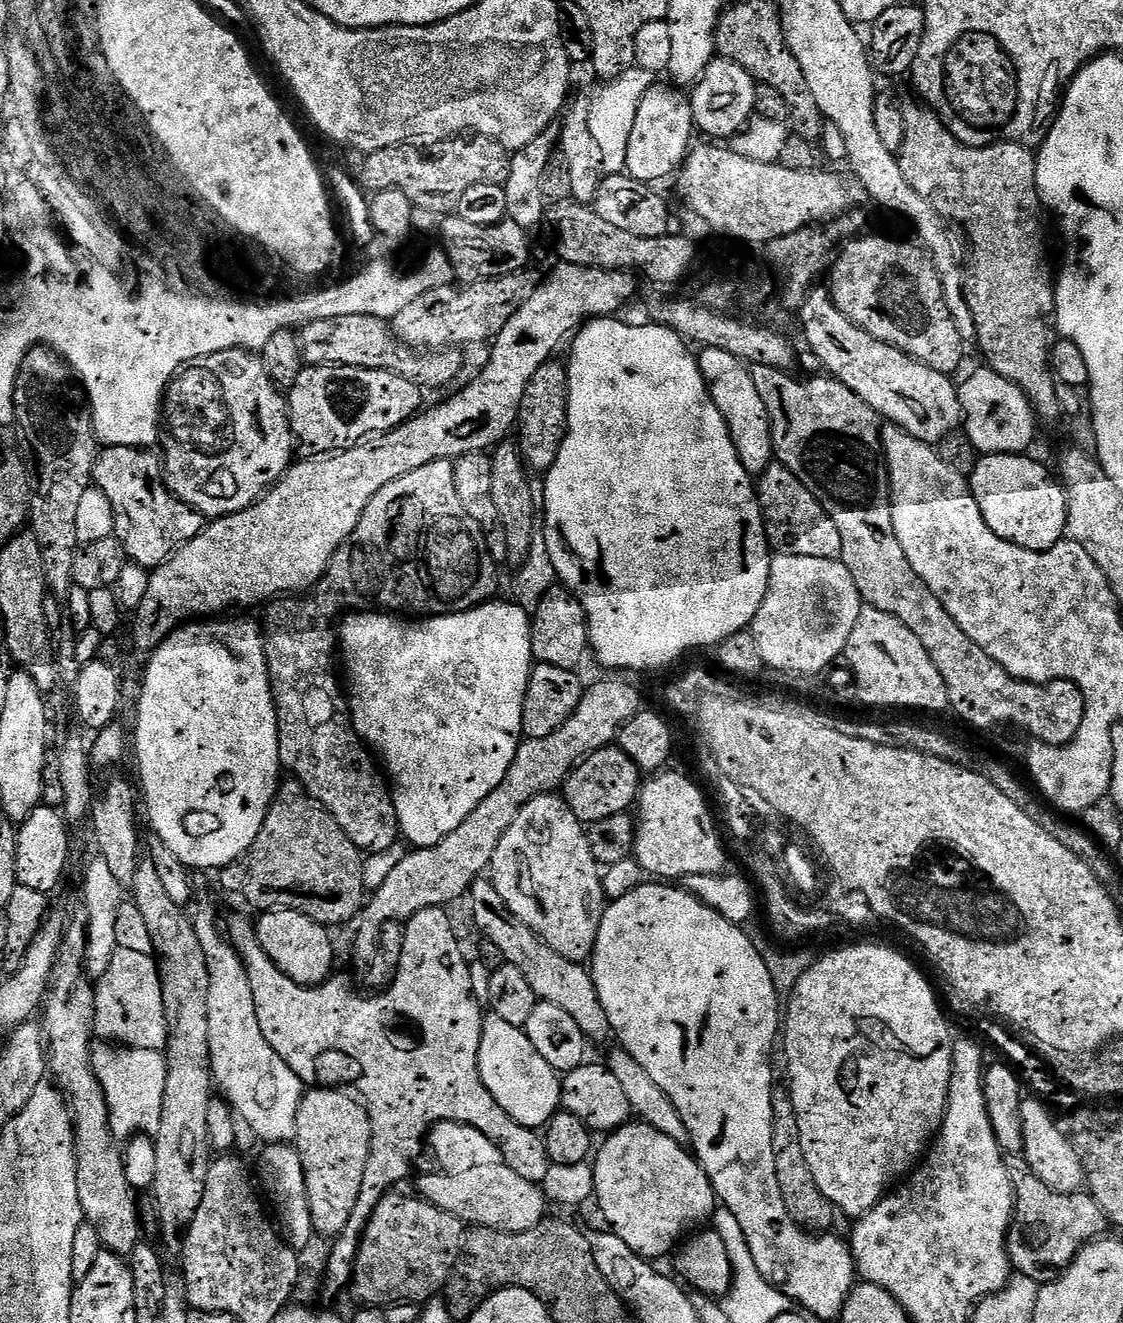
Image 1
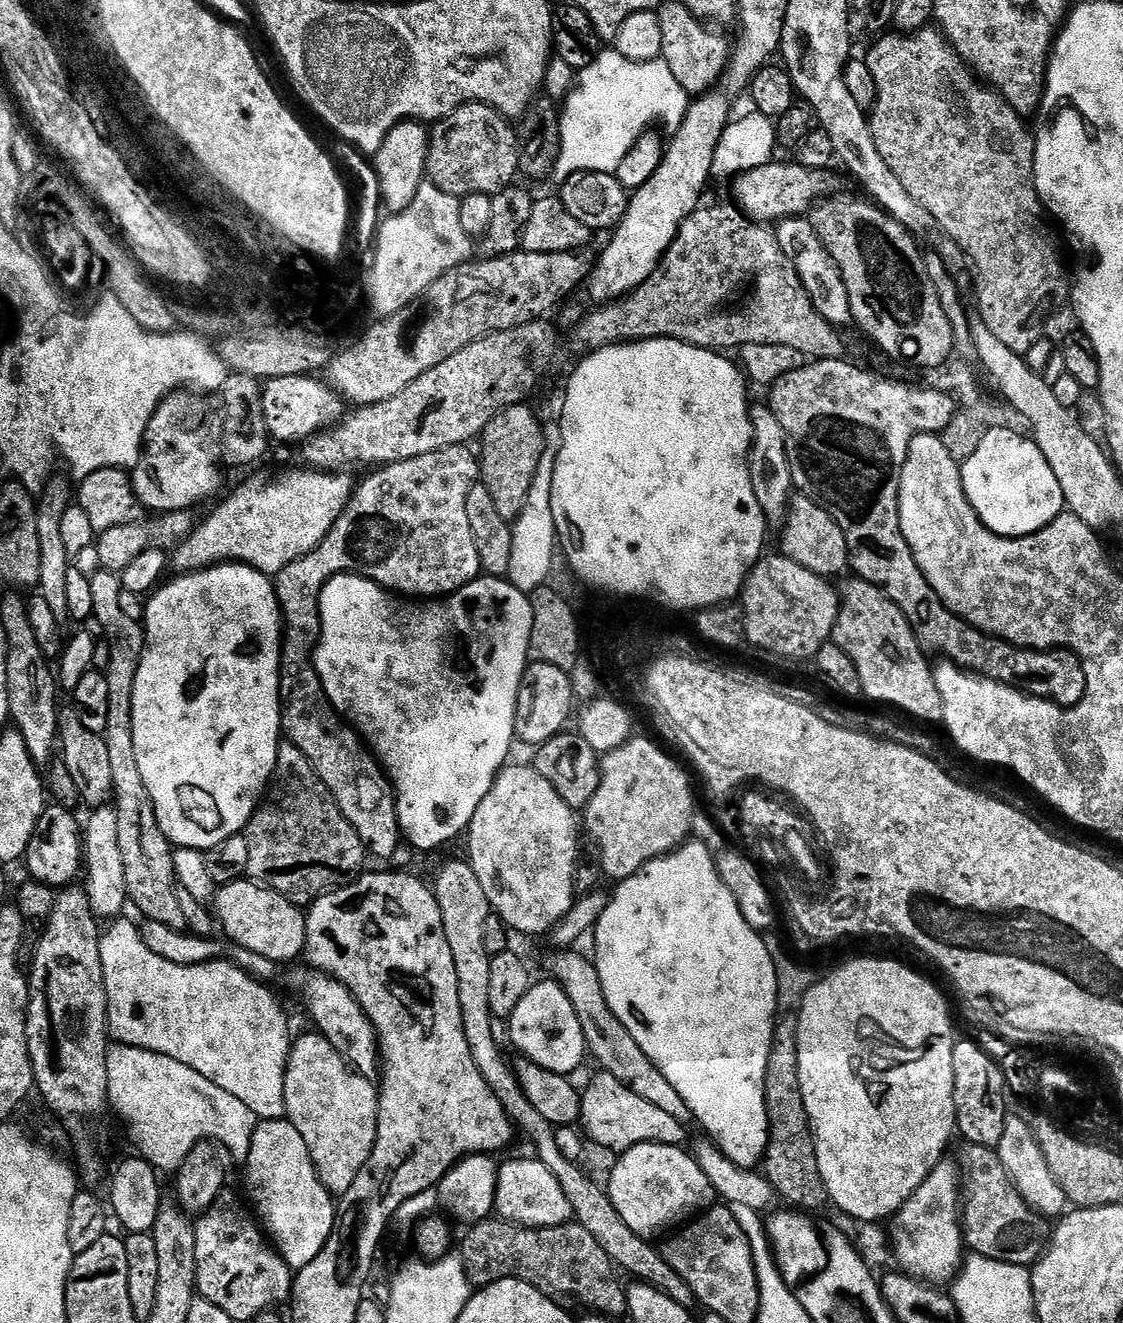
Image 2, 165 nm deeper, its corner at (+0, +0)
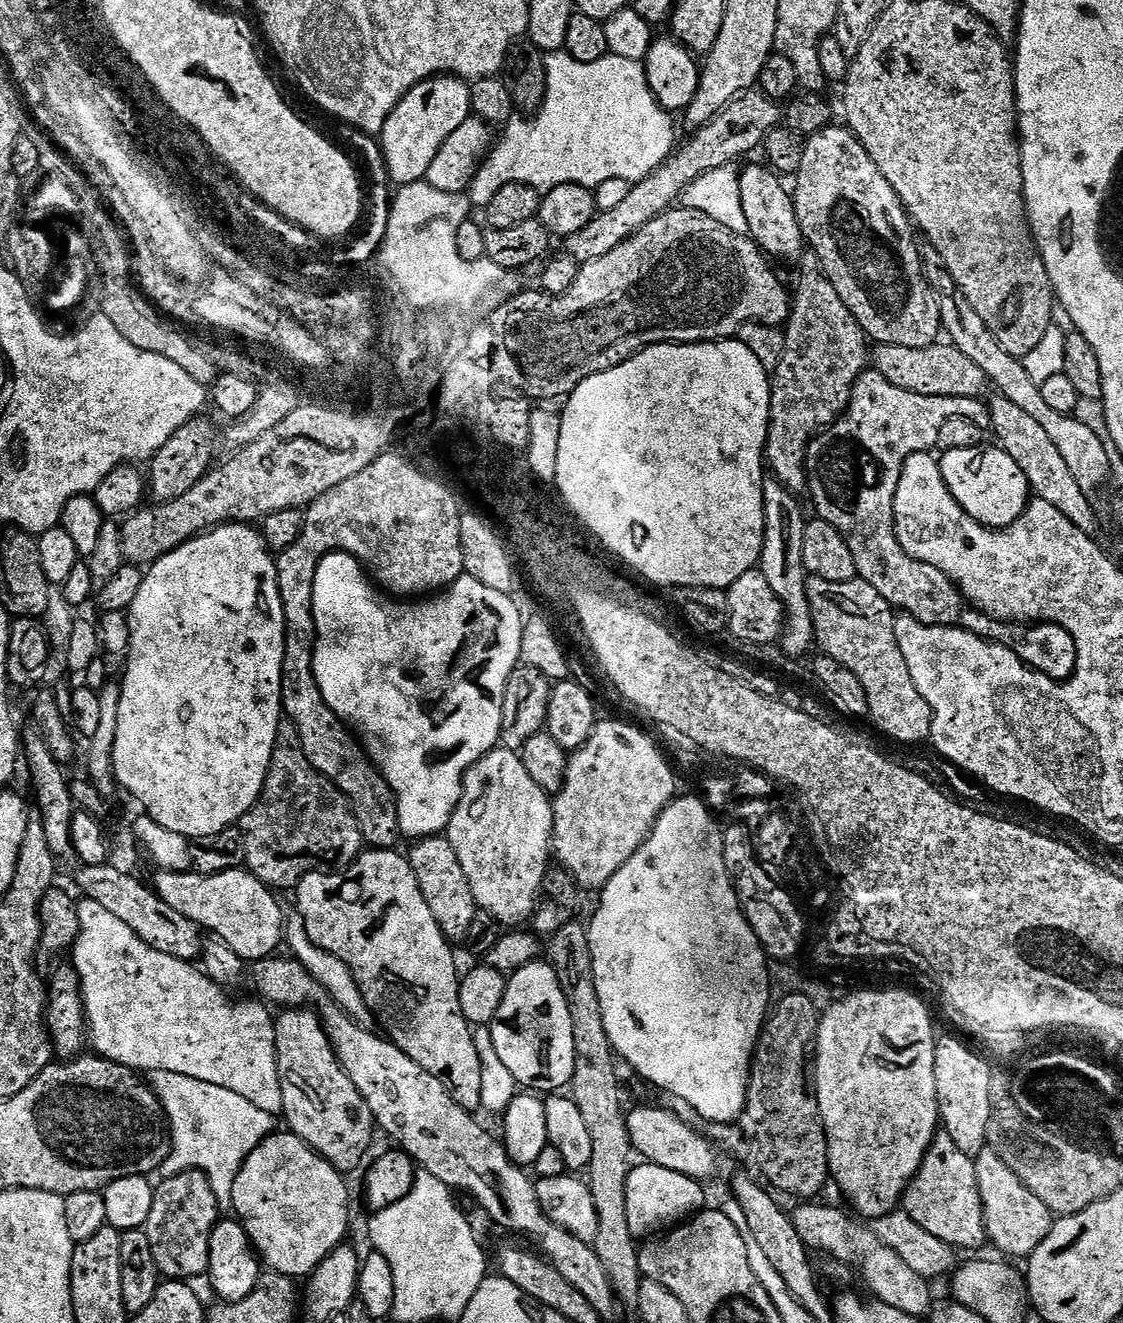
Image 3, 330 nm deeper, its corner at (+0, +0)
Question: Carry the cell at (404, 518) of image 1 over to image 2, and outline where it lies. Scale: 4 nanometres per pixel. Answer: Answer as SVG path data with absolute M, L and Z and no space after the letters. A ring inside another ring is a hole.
M461 446L422 454L418 458L389 464L373 471L364 481L355 485L346 510L334 522L330 534L310 554L298 562L290 562L276 577L274 587L282 617L280 646L280 727L287 743L298 746L314 766L318 778L326 782L330 794L338 802L342 814L354 826L365 849L380 860L388 860L402 845L402 833L396 813L396 794L392 782L380 767L375 756L360 739L355 728L338 715L324 693L316 673L316 646L320 643L320 595L336 576L365 576L381 588L404 598L443 598L451 596L462 586L481 575L478 546L470 534L466 518L466 494L480 480L480 462L471 447Z

